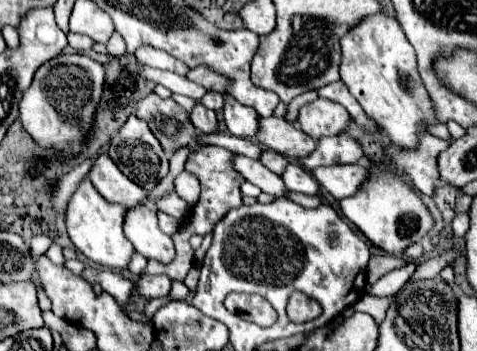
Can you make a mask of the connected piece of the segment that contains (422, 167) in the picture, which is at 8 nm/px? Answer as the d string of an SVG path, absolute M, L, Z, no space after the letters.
M430 133L418 135L418 147L416 149L402 149L394 143L384 147L384 155L390 159L394 169L404 175L418 191L424 195L434 193L434 185L438 183L438 169L436 169L436 157L442 149L446 149L450 141L438 139Z

